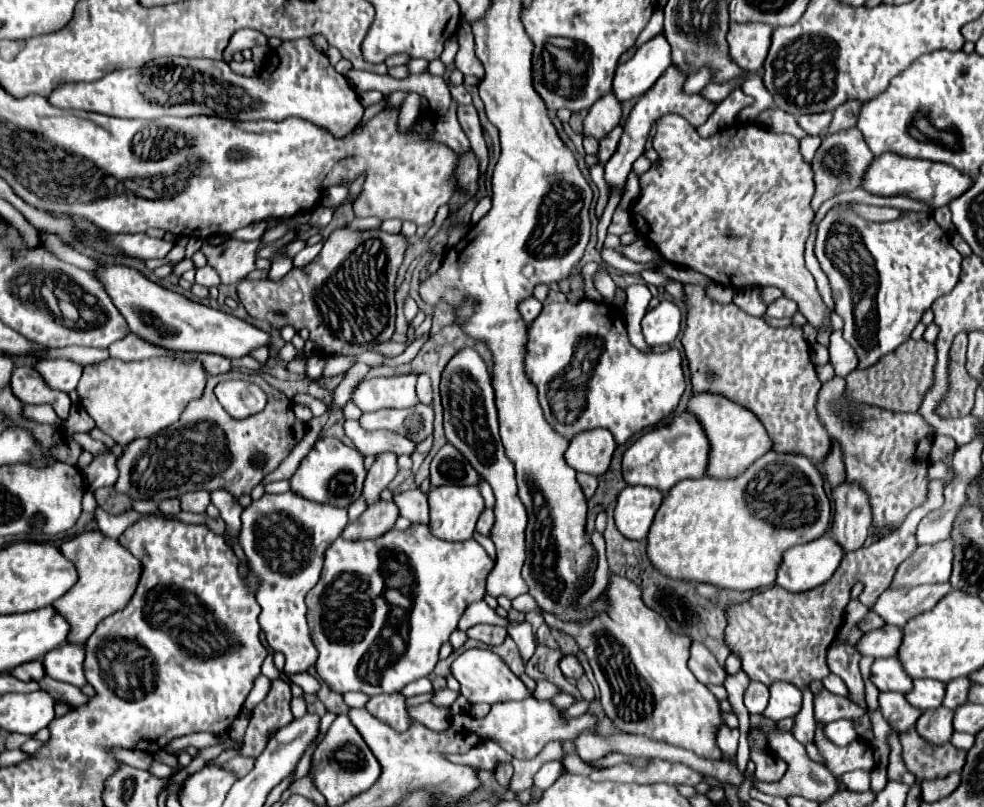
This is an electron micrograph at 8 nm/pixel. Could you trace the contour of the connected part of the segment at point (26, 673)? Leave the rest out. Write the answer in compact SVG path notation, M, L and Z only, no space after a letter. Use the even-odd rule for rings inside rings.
M30 661L28 665L18 665L10 673L20 681L40 681L46 675L44 665L40 661Z

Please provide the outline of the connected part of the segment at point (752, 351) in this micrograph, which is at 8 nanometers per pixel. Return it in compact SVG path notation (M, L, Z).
M686 285L684 293L688 327L682 345L690 363L694 393L704 389L724 393L758 415L772 437L774 451L796 451L810 457L814 465L822 465L830 445L828 431L816 411L816 397L822 383L816 377L802 331L776 329L760 317L744 313L734 303L716 303L706 297L700 285Z

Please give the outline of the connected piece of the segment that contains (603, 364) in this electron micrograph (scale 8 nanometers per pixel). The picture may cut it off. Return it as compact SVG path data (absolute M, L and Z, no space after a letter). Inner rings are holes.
M580 299L576 303L572 301L548 303L542 307L540 315L532 321L532 325L528 325L528 341L524 347L526 347L524 371L526 371L526 377L538 389L538 399L540 399L544 417L552 425L552 429L566 439L572 439L572 435L578 435L588 429L604 427L614 435L614 441L622 445L632 435L644 431L646 427L656 425L660 419L670 415L676 409L686 389L682 357L678 349L670 349L666 353L648 353L648 355L640 353L628 341L624 315L614 305L594 303L590 299ZM580 345L588 345L588 355L584 355L582 359L580 357L576 359L576 367L578 367L578 361L582 361L580 363L582 371L578 371L576 375L560 375L568 369Z

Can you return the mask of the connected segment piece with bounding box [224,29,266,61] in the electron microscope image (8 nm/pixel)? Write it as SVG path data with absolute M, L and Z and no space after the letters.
M240 29L232 35L228 49L224 51L224 59L230 61L232 53L242 51L242 49L252 49L254 45L266 45L266 37L260 31L254 31L254 29Z

